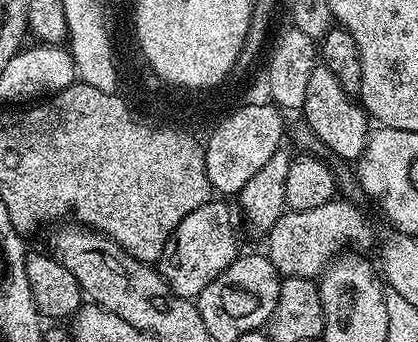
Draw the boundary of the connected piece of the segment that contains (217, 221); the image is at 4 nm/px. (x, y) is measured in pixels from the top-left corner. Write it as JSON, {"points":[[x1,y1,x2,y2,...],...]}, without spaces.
{"points":[[212,200,189,212,189,216,185,216,181,224,177,224,173,236,169,236,163,254,159,257,157,269,169,284,172,294,180,294,181,297,192,300,198,299,205,284,213,284,213,280,217,280,217,276,221,276,221,272,225,272,229,264,233,264,233,260,239,257,240,215,233,206,231,211,227,202,230,201]]}

